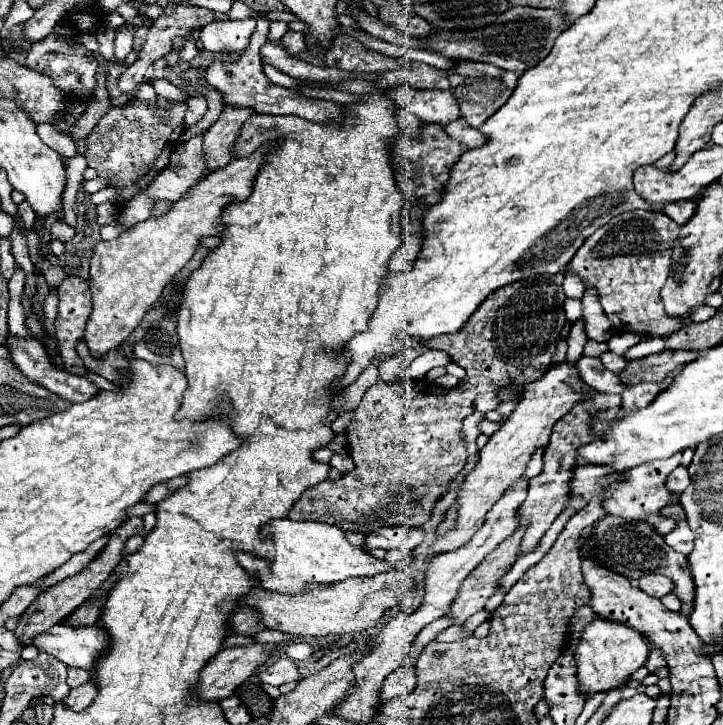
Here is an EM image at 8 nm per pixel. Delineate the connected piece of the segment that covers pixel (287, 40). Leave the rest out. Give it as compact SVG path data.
M287 30L287 34L281 38L281 42L287 46L287 52L291 52L291 56L295 56L297 52L307 48L305 34L299 34L299 32L293 32L293 30Z

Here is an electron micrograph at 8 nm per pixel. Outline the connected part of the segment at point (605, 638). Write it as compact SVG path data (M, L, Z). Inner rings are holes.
M595 616L595 620L583 628L581 640L573 654L581 682L579 690L583 694L591 694L599 690L619 688L639 666L645 664L647 654L649 646L637 630L625 628L625 624L617 624L615 620L601 620L601 616Z

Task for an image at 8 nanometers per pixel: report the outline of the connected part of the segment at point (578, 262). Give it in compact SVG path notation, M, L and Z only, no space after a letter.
M623 212L593 232L569 262L569 272L577 274L585 286L595 286L615 332L667 336L682 328L681 318L668 317L659 298L661 284L665 284L669 274L671 248L677 236L679 224L663 212Z

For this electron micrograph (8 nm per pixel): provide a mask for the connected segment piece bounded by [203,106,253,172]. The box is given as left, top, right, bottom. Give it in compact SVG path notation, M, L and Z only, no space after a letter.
M225 106L219 120L207 130L203 148L205 148L205 164L209 164L209 172L215 172L231 160L231 146L241 130L241 124L249 118L251 108L231 108Z

